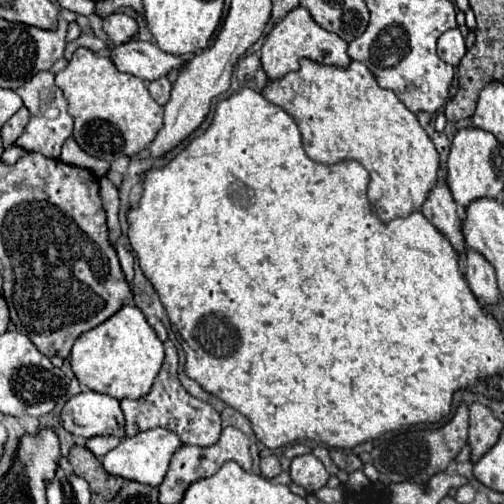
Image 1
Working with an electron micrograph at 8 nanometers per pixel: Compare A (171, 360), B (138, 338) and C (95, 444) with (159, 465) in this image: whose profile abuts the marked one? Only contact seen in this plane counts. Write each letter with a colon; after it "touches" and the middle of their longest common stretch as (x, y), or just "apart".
A: touches (160, 427)
B: apart
C: touches (111, 449)

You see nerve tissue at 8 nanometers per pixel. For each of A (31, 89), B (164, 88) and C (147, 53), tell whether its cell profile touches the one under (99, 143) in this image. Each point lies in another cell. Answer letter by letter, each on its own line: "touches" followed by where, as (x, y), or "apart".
A: touches (67, 104)
B: touches (152, 96)
C: touches (125, 72)

